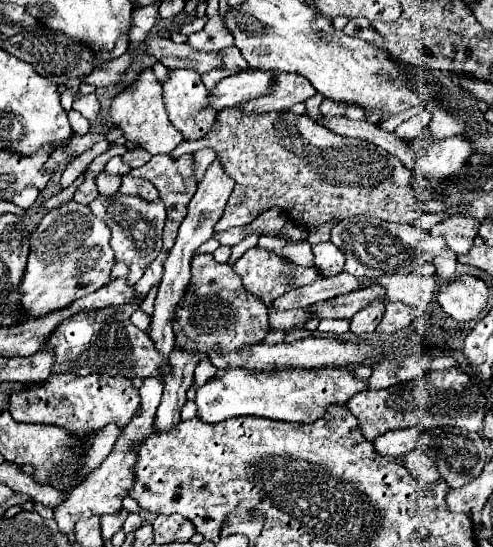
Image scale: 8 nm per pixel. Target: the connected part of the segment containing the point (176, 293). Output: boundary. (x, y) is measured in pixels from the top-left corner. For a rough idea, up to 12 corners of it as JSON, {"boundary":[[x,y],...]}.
{"boundary":[[215,160],[165,260],[151,338],[175,348],[173,312],[189,262],[213,236],[235,182]]}

